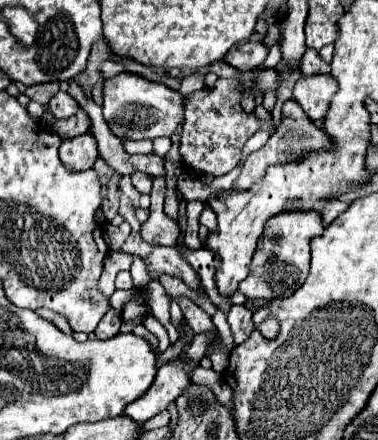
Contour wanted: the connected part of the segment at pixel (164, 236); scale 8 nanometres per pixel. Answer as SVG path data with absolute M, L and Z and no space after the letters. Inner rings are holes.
M153 177L151 215L141 225L141 237L151 245L177 245L181 229L163 211L165 203L165 177Z

